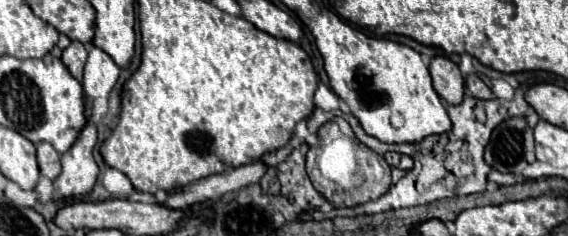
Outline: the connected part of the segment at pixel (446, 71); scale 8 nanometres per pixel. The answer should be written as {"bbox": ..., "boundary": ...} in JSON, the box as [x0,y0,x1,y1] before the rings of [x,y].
{"bbox":[430,57,464,105],"boundary":[[[434,57],[430,63],[430,75],[436,93],[448,105],[460,105],[464,99],[464,77],[456,63],[448,57]]]}

